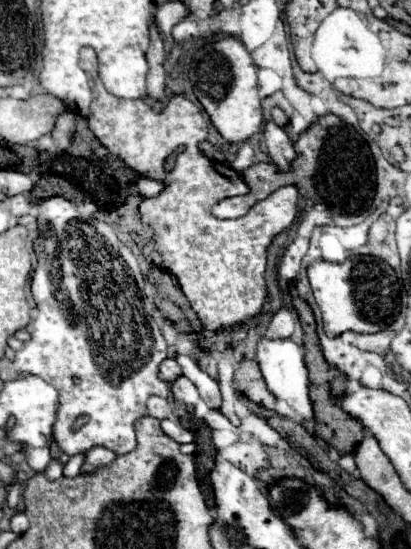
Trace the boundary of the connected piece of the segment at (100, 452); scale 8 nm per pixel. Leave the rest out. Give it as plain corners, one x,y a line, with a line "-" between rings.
94,447
86,453
86,461
82,465
82,473
90,475
90,471
98,471
98,467
106,467
116,459
116,455
104,447

